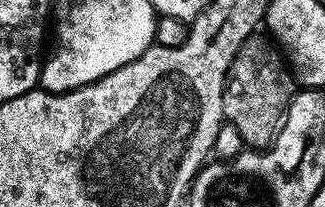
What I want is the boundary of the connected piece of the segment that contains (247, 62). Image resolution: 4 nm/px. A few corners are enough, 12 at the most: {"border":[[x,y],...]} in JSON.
{"border":[[266,34],[237,49],[223,118],[266,149],[297,90]]}

